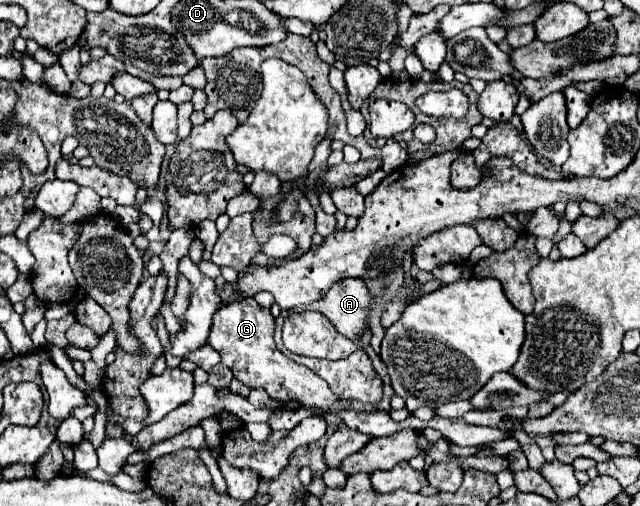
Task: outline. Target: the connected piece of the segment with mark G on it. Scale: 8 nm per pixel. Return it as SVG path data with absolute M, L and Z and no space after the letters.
M245 298L241 302L227 304L217 312L217 318L213 318L213 330L209 334L209 346L213 346L221 354L221 364L231 368L237 380L241 380L249 388L265 388L273 400L297 400L305 408L315 404L313 408L319 410L349 410L351 402L337 398L323 378L319 378L307 366L289 360L283 352L277 350L273 332L273 314L267 308L261 308L255 298Z

